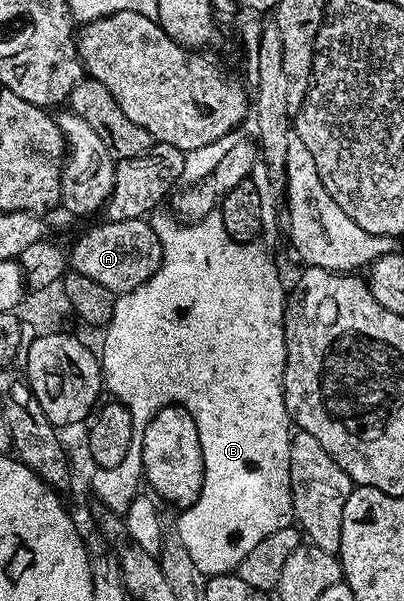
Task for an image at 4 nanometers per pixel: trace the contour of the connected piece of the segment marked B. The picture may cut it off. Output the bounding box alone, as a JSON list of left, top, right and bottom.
[101,211,293,577]

